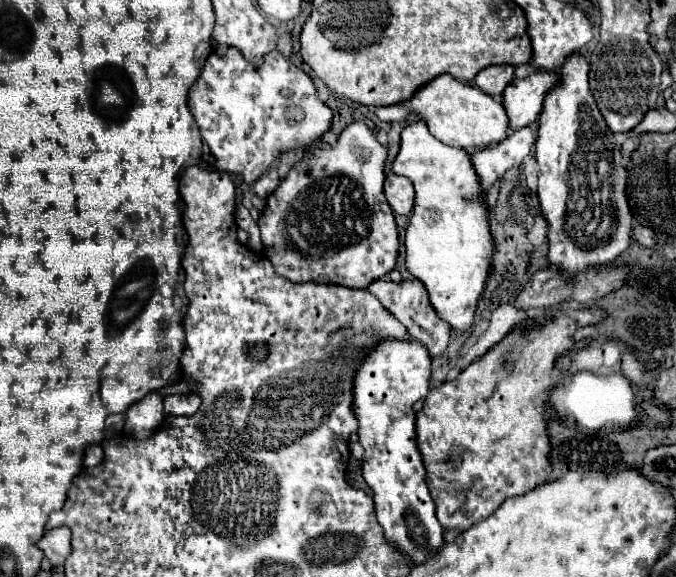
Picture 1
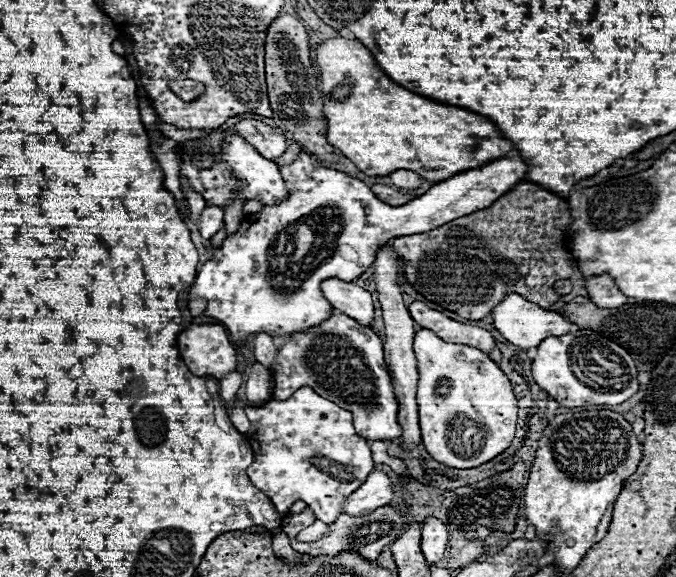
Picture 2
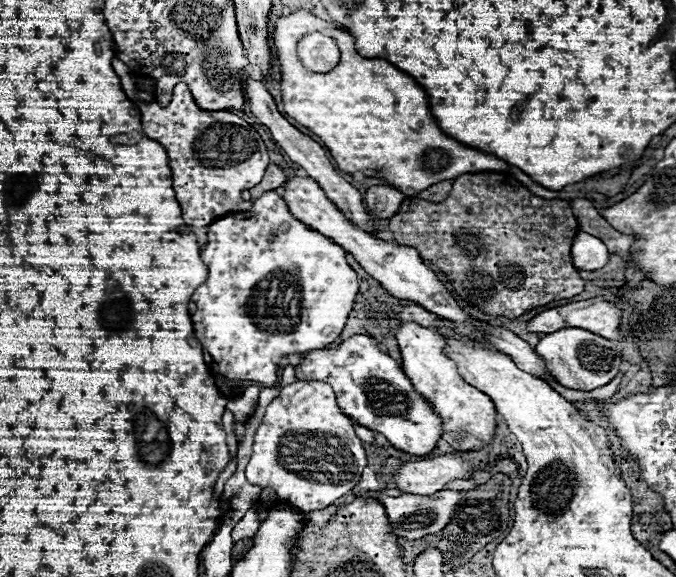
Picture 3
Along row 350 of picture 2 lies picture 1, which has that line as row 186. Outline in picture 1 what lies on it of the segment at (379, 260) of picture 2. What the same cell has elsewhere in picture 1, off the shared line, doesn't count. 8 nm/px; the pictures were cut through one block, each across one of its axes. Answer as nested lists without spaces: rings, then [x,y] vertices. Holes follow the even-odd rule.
[[[388,174],[384,182],[384,194],[394,214],[410,214],[414,208],[414,186],[408,178]]]

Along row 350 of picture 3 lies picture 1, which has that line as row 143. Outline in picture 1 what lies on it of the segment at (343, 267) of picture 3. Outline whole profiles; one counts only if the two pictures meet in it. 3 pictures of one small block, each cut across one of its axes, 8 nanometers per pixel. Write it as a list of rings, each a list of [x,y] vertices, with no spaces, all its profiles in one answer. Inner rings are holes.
[[[230,48],[226,56],[212,52],[200,78],[188,92],[188,108],[196,118],[202,140],[208,144],[214,156],[214,166],[218,170],[242,176],[242,180],[248,184],[256,182],[262,172],[272,166],[280,152],[288,152],[290,148],[304,152],[314,140],[320,140],[320,136],[332,124],[332,110],[316,98],[316,88],[310,76],[286,60],[278,50],[266,56],[262,68],[250,68],[250,64],[246,64],[244,56],[236,48]]]

